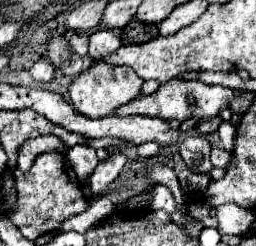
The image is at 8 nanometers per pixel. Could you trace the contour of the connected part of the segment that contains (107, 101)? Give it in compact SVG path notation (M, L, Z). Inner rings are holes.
M98 61L96 65L92 65L86 71L82 71L70 83L68 97L70 97L70 103L74 105L74 109L78 113L82 113L86 117L92 117L92 119L100 119L100 117L112 115L116 107L136 99L140 95L142 83L144 81L130 67L120 67L120 65L110 65L110 63Z

